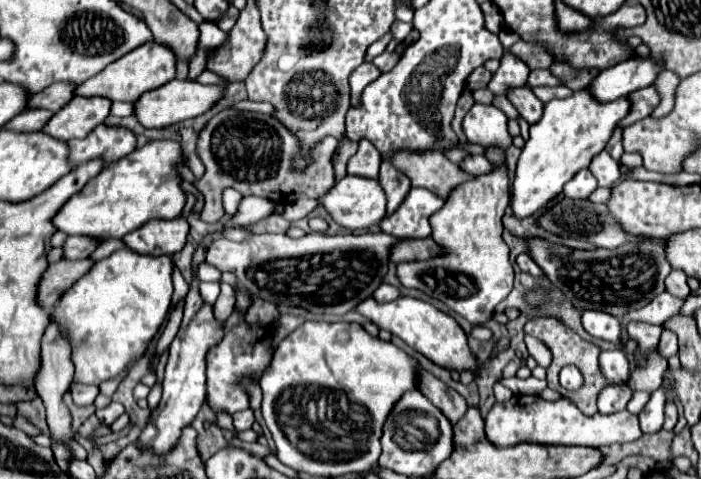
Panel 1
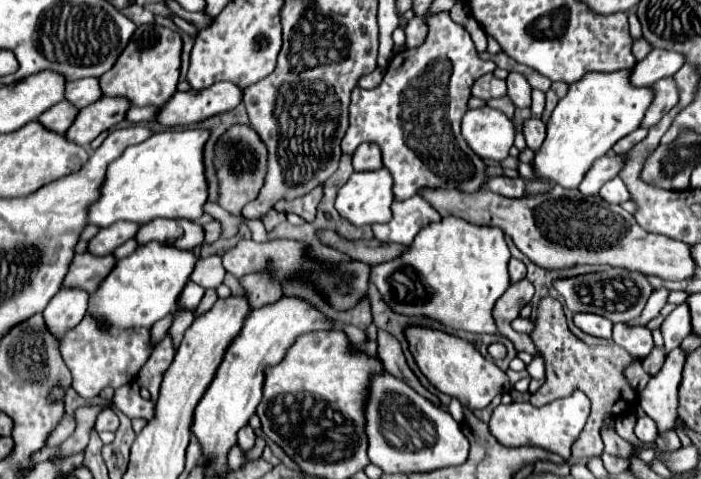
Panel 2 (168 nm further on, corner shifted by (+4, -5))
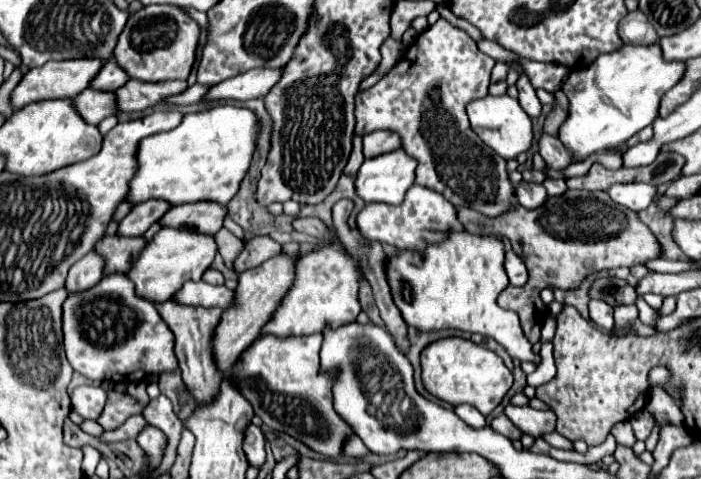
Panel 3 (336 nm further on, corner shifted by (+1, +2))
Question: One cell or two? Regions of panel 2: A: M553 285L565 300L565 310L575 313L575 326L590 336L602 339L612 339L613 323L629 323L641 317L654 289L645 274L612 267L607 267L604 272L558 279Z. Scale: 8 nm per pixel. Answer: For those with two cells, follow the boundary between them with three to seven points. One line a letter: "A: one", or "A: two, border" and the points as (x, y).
A: two, border (575, 313), (596, 313), (607, 318), (612, 323)

